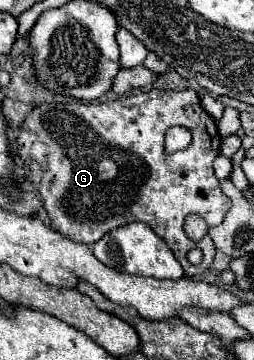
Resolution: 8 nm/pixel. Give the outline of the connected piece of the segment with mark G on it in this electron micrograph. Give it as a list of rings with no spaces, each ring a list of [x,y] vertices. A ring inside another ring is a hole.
[[[148,89],[148,91],[142,91],[142,93],[138,93],[138,95],[130,95],[130,97],[122,97],[122,99],[114,99],[114,101],[106,101],[106,103],[82,103],[82,101],[72,101],[72,103],[52,103],[52,107],[50,107],[50,105],[34,107],[34,109],[26,115],[24,123],[20,125],[20,133],[18,133],[18,139],[16,139],[16,157],[22,161],[22,165],[24,165],[24,169],[26,169],[26,181],[40,193],[42,205],[44,205],[44,209],[46,209],[46,213],[48,213],[50,221],[52,221],[52,227],[54,227],[58,233],[62,233],[64,237],[68,237],[68,239],[72,239],[72,241],[76,241],[76,243],[92,245],[92,243],[100,241],[110,229],[116,229],[116,227],[122,227],[122,225],[128,225],[128,223],[134,223],[134,221],[142,221],[142,223],[150,225],[152,231],[156,231],[156,233],[168,243],[168,247],[172,249],[172,253],[176,255],[176,259],[180,261],[180,265],[184,267],[184,275],[186,275],[186,277],[198,277],[200,273],[208,271],[210,265],[212,265],[212,261],[214,261],[216,249],[214,249],[212,237],[210,237],[210,235],[204,235],[204,237],[198,241],[198,247],[204,251],[204,261],[202,261],[198,267],[194,267],[194,265],[186,259],[186,253],[188,253],[190,249],[194,249],[196,243],[194,243],[192,239],[186,237],[186,233],[184,233],[184,219],[186,219],[188,215],[200,215],[200,217],[206,221],[208,227],[216,227],[216,225],[220,225],[220,223],[224,221],[226,213],[228,213],[230,207],[232,207],[232,201],[222,193],[220,183],[216,181],[214,171],[212,171],[212,161],[214,161],[214,157],[216,157],[218,153],[220,153],[220,135],[218,135],[218,127],[216,127],[214,119],[202,109],[200,99],[198,99],[196,91],[192,91],[192,89],[184,89],[184,91]],[[174,125],[182,125],[182,127],[186,127],[186,129],[192,133],[192,145],[190,145],[188,149],[184,149],[184,151],[178,151],[178,153],[168,155],[168,153],[164,151],[164,133],[166,133],[166,129],[170,129],[170,127],[174,127]],[[34,143],[46,143],[46,149],[50,151],[50,155],[46,155],[46,159],[42,159],[42,165],[30,157],[30,147],[32,147]]]

